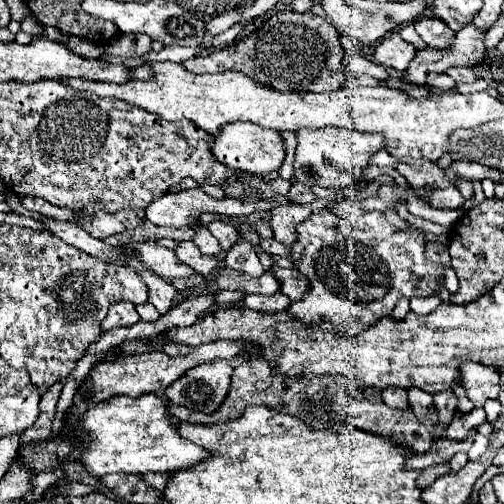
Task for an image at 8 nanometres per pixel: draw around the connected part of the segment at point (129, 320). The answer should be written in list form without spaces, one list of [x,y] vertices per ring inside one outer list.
[[[114,302],[102,322],[102,330],[110,330],[110,328],[116,328],[116,326],[132,326],[140,320],[134,304],[130,302]]]

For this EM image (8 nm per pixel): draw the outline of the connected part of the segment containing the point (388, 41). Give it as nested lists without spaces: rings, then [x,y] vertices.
[[[392,32],[388,38],[384,38],[384,40],[376,46],[374,58],[376,58],[382,66],[386,66],[388,70],[392,70],[392,72],[396,72],[396,74],[402,74],[402,72],[406,72],[406,68],[410,66],[414,54],[416,54],[414,46],[408,44],[408,42],[404,42],[398,32]]]

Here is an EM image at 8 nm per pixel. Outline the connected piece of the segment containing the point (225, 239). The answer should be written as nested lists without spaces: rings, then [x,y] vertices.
[[[220,220],[218,222],[210,222],[208,230],[220,242],[220,246],[222,246],[224,252],[228,252],[230,246],[236,242],[236,228],[230,226],[230,224],[226,224],[226,222],[220,222]]]

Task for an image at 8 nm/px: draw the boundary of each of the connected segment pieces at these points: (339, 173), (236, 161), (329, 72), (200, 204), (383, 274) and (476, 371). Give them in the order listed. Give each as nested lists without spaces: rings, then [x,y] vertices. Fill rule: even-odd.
[[[300,128],[296,132],[296,160],[294,160],[294,180],[308,186],[322,188],[344,188],[360,180],[362,170],[368,166],[370,156],[384,148],[378,134],[364,134],[346,128]]]
[[[232,122],[220,128],[220,132],[214,136],[212,154],[222,162],[224,166],[232,170],[244,170],[244,172],[256,172],[256,174],[268,174],[272,170],[278,170],[284,160],[284,142],[282,138],[268,128],[256,126],[252,122]]]
[[[278,12],[232,46],[214,50],[206,56],[194,56],[186,60],[184,66],[194,74],[238,70],[278,92],[330,92],[342,88],[348,80],[344,56],[340,34],[330,20],[312,12]]]
[[[194,188],[194,190],[182,190],[180,194],[166,194],[156,200],[154,200],[148,208],[146,208],[146,218],[153,224],[160,224],[160,226],[174,226],[174,228],[188,228],[188,226],[194,226],[196,220],[200,218],[200,214],[206,214],[206,212],[212,212],[212,214],[226,214],[226,216],[248,216],[252,212],[263,210],[270,211],[276,206],[286,204],[286,196],[279,195],[276,200],[260,200],[258,202],[240,202],[240,200],[216,200],[208,194],[202,192],[202,188]]]
[[[330,210],[312,212],[296,226],[296,240],[290,244],[294,268],[310,282],[310,290],[288,306],[288,314],[302,324],[318,326],[330,322],[334,332],[346,338],[390,316],[396,302],[406,298],[428,298],[438,294],[444,266],[426,258],[426,232],[408,222],[408,230],[392,226],[382,212],[372,210],[356,222],[340,218]]]
[[[466,364],[462,366],[462,386],[468,390],[468,398],[476,406],[484,406],[488,398],[498,398],[500,394],[500,374],[492,366]]]

